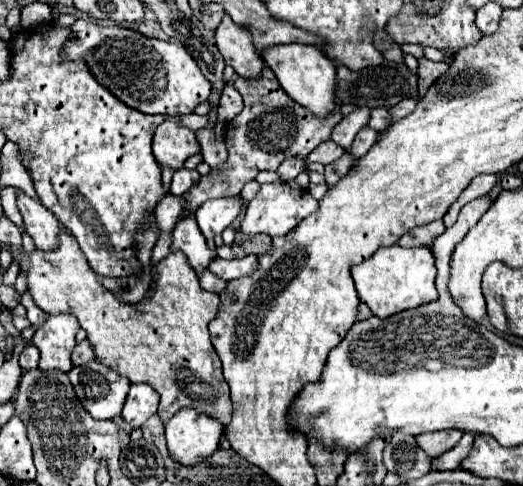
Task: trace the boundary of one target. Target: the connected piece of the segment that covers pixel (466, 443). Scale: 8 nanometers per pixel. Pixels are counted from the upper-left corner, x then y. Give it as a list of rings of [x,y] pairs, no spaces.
[[[466,432],[452,450],[448,450],[446,454],[432,460],[432,470],[456,470],[460,466],[460,462],[468,456],[472,442],[474,442],[474,436],[470,432]]]

